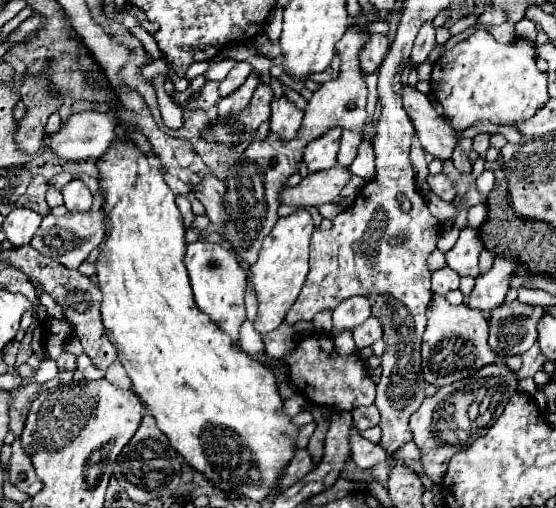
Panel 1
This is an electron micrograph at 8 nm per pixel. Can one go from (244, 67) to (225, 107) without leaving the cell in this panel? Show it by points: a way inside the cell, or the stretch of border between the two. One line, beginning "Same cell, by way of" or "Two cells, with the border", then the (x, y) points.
Two cells, with the border (220, 97), (231, 95), (239, 90), (247, 81), (249, 74), (254, 71)

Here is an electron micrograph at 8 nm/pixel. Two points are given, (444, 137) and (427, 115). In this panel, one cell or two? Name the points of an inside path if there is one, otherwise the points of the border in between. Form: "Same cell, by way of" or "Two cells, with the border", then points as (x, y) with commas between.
Same cell, by way of (433, 127)

